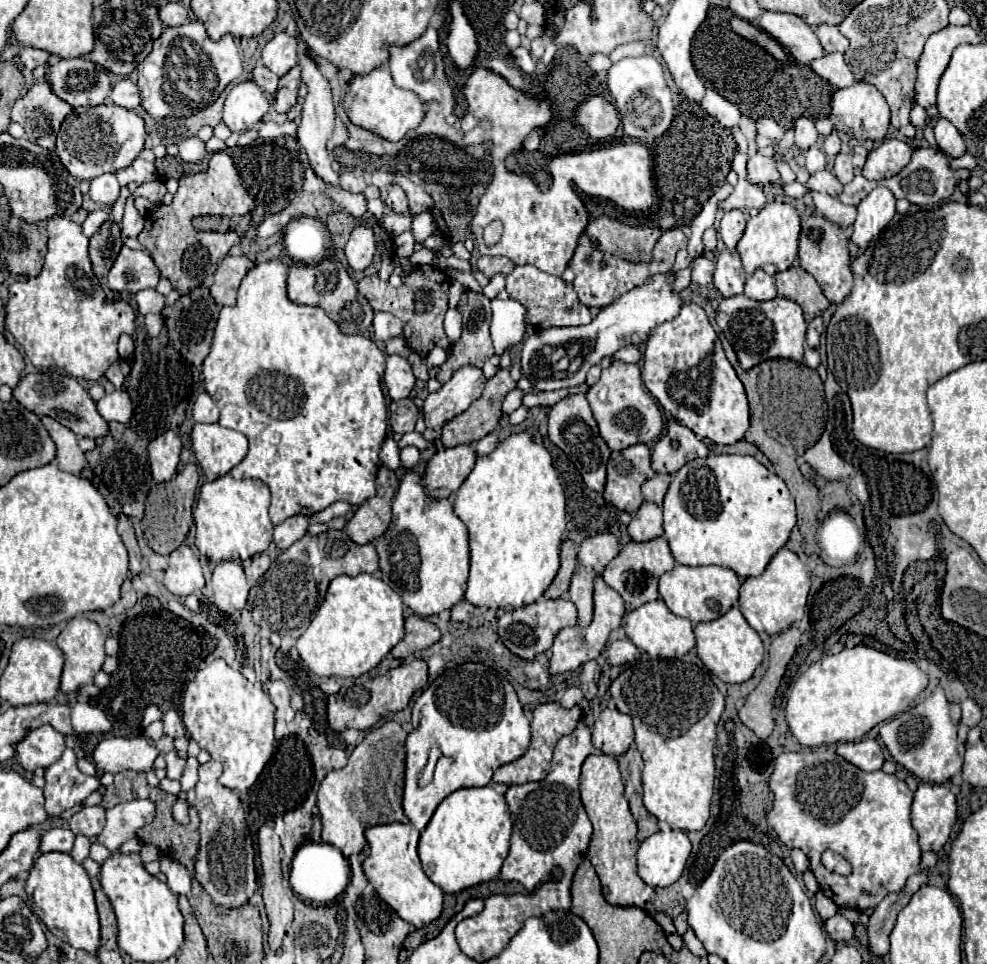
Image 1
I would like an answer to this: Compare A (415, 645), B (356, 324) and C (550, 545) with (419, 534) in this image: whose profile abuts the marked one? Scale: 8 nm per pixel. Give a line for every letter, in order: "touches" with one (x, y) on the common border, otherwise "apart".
A: touches (419, 615)
B: apart
C: touches (468, 545)

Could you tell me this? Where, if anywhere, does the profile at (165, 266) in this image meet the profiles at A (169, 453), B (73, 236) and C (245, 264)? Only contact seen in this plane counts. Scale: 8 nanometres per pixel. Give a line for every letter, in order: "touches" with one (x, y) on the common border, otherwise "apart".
A: apart
B: apart
C: touches (219, 263)

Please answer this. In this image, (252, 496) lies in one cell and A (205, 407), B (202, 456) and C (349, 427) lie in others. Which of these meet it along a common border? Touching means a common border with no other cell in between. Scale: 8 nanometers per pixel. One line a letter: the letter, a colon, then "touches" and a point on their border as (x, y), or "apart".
A: apart
B: touches (217, 477)
C: touches (265, 484)

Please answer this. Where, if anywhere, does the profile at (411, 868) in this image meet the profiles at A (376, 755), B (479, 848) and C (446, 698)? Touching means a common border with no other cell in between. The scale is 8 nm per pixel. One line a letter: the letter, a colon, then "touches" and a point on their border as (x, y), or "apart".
A: touches (379, 824)
B: touches (423, 869)
C: touches (415, 827)

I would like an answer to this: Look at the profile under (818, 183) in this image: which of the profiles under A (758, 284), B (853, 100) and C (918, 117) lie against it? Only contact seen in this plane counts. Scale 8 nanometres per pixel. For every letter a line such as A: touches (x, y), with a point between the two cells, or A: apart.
A: apart
B: apart
C: apart

